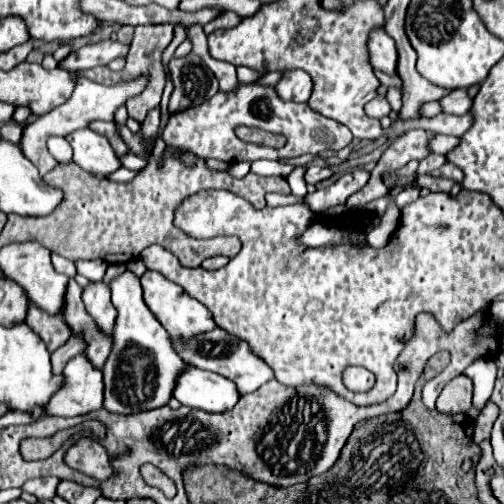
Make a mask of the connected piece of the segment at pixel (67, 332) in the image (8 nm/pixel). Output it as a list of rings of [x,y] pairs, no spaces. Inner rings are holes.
[[[35,304],[29,306],[25,324],[41,336],[41,340],[47,344],[49,352],[55,352],[71,336],[71,328],[69,328],[69,324],[65,324],[65,320],[61,316],[49,316],[45,310],[37,308]]]

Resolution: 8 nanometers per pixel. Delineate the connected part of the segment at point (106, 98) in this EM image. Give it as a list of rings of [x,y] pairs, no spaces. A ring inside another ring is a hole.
[[[141,74],[133,80],[127,80],[127,82],[117,82],[113,86],[105,86],[105,84],[97,84],[97,82],[87,82],[87,78],[79,78],[77,80],[77,88],[73,92],[73,96],[57,106],[55,110],[51,110],[49,114],[45,116],[39,116],[33,124],[29,124],[23,132],[23,138],[21,138],[21,144],[23,144],[23,154],[37,166],[37,170],[43,174],[47,174],[49,170],[53,170],[53,166],[57,164],[57,161],[48,151],[45,146],[45,140],[47,136],[51,134],[59,134],[59,136],[67,136],[75,130],[81,130],[85,126],[89,126],[91,122],[95,120],[105,120],[105,122],[111,122],[113,120],[113,114],[119,106],[123,106],[131,96],[137,96],[143,92],[143,88],[147,86],[147,76]]]

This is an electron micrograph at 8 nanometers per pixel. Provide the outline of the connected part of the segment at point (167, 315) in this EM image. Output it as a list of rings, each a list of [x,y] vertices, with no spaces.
[[[147,270],[141,276],[141,286],[143,286],[143,300],[145,300],[147,308],[153,312],[153,316],[167,328],[167,332],[175,340],[185,340],[187,342],[201,332],[209,332],[209,330],[217,328],[217,324],[213,320],[213,314],[199,300],[193,300],[187,292],[183,292],[181,286],[169,282],[163,274]]]

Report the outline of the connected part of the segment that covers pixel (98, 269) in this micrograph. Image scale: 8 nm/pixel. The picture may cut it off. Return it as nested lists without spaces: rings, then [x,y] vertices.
[[[77,260],[75,266],[77,266],[77,274],[85,276],[91,282],[101,282],[107,262],[103,262],[103,260]]]

